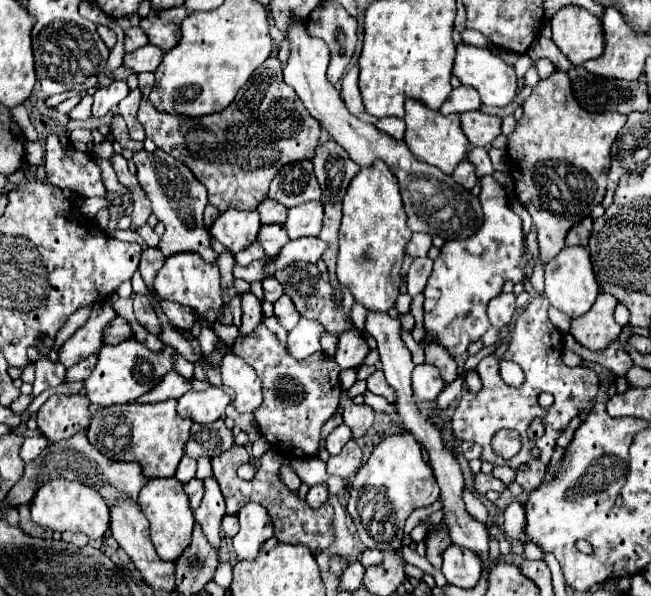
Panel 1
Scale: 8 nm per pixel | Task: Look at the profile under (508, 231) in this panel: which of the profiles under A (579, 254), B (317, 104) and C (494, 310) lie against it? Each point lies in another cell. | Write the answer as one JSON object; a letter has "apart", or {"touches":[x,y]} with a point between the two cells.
{"A":"apart","B":{"touches":[477,228]},"C":{"touches":[487,306]}}

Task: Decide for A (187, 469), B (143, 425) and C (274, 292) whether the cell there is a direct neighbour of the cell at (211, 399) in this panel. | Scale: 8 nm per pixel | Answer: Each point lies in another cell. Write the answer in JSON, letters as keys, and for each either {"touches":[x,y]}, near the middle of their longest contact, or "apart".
{"A":"apart","B":{"touches":[180,414]},"C":"apart"}

